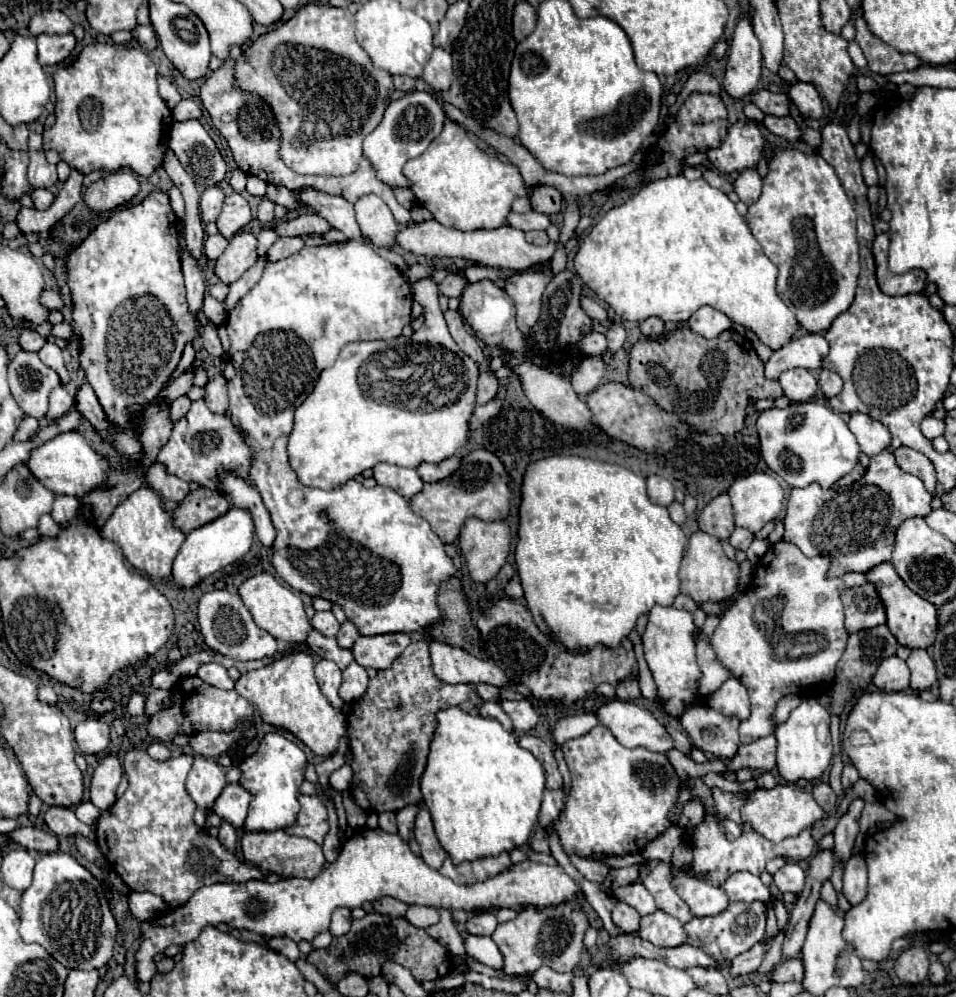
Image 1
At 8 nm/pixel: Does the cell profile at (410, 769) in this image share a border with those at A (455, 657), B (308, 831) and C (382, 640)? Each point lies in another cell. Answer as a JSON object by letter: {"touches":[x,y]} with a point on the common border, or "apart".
{"A":{"touches":[438,676]},"B":"apart","C":{"touches":[397,657]}}

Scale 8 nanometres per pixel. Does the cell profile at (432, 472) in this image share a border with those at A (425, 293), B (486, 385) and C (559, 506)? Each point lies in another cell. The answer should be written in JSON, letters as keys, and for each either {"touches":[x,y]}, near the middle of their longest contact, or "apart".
{"A":{"touches":[437,463]},"B":"apart","C":"apart"}

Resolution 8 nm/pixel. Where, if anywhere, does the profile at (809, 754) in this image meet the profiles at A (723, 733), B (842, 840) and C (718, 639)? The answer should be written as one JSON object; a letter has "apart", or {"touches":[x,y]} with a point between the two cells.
{"A":"apart","B":"apart","C":{"touches":[810,697]}}

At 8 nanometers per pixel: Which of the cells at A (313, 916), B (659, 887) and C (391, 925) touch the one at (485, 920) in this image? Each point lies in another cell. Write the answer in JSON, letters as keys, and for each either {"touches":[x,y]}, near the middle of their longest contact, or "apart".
{"A":{"touches":[485,910]},"B":"apart","C":"apart"}

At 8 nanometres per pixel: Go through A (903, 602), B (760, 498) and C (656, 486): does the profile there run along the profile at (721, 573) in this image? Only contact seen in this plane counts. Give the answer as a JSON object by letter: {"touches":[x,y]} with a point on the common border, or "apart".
{"A":"apart","B":"apart","C":"apart"}

